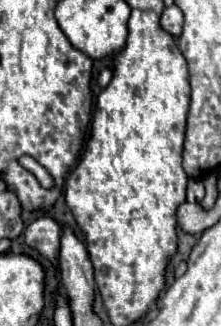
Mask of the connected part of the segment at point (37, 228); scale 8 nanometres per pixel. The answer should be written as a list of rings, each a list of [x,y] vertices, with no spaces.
[[[48,215],[38,217],[26,229],[26,245],[38,249],[38,253],[42,253],[46,259],[56,263],[58,245],[60,245],[60,225]]]

